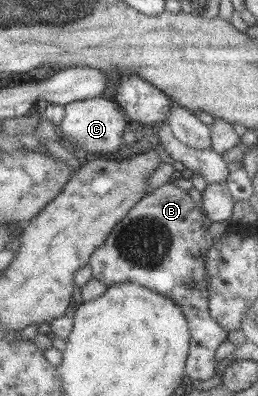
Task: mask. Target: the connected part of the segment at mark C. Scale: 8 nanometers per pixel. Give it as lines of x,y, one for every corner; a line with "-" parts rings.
102,96
70,101
63,105
65,112
63,120
57,126
61,142
65,145
70,140
83,149
88,157
91,153
103,156
105,153
116,151
122,144
122,129
127,126
128,118
116,102

